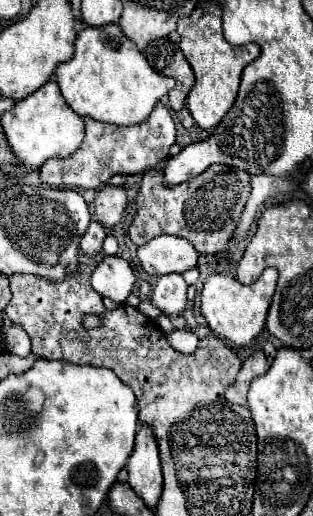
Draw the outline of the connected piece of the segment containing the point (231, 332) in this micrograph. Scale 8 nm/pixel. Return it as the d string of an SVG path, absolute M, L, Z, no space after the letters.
M268 267L260 275L260 279L254 281L252 285L242 285L238 279L228 277L228 275L220 275L220 273L210 275L206 279L202 295L200 295L200 309L208 321L208 327L238 347L250 343L264 329L266 313L272 303L276 281L278 281L278 271L274 267Z

